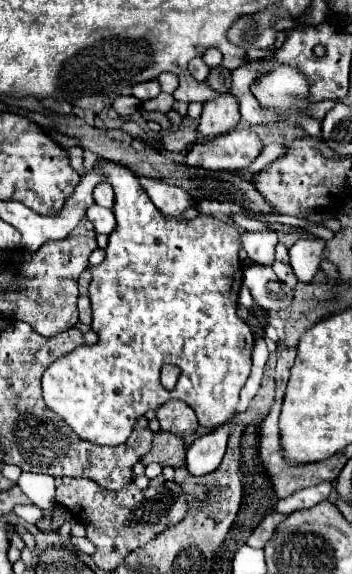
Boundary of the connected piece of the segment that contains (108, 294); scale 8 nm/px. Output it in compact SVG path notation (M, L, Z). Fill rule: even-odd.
M98 160L94 164L96 170L100 170L100 174L104 176L104 180L114 188L114 214L116 214L116 228L114 232L110 234L108 238L108 248L106 248L106 258L100 266L90 266L90 274L92 274L92 280L90 280L90 302L92 302L92 330L98 334L98 342L94 346L82 346L82 348L76 348L72 354L66 354L64 358L56 360L42 376L42 390L44 390L44 402L46 406L56 412L82 440L88 440L92 444L98 444L98 446L116 446L116 444L122 444L124 440L128 440L130 432L132 432L132 426L136 422L136 418L144 416L148 410L156 410L160 404L164 404L166 400L170 398L178 398L182 402L186 402L198 416L198 422L200 426L208 428L208 430L214 430L222 424L226 424L228 420L232 420L236 416L236 406L238 406L238 400L240 400L240 390L242 386L246 384L248 376L250 376L250 366L252 366L252 348L254 348L254 336L252 336L252 330L250 326L238 318L236 314L236 306L238 306L238 282L240 282L240 276L238 272L242 270L240 266L240 260L238 260L238 252L242 248L242 242L240 242L240 236L242 232L236 228L236 226L230 226L228 222L222 222L214 216L208 216L208 214L200 214L196 216L194 220L188 220L188 222L178 222L178 220L172 220L172 218L166 218L162 216L156 206L150 202L148 194L140 188L140 182L138 178L122 164L116 164L116 162L108 162L108 160ZM164 364L172 364L172 366L178 366L180 368L180 376L178 376L178 382L172 390L164 390L164 386L160 384L160 370Z

